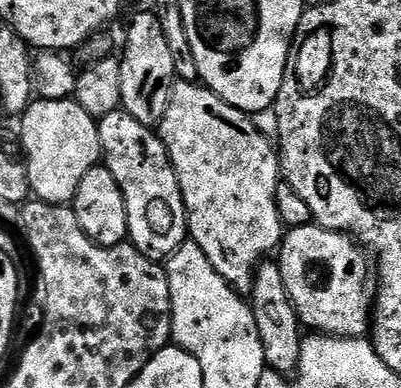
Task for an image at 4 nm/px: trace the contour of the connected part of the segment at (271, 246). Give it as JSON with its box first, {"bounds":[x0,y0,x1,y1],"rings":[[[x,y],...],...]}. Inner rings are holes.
{"bounds":[158,80,286,295],"rings":[[[177,80],[176,84],[173,85],[170,91],[168,106],[164,112],[164,118],[162,118],[158,126],[158,136],[164,142],[168,157],[171,159],[172,166],[176,172],[178,187],[182,191],[182,199],[188,212],[189,238],[194,243],[198,243],[198,247],[202,247],[202,252],[206,255],[206,259],[210,259],[210,264],[214,266],[214,271],[218,271],[218,275],[222,275],[222,279],[226,279],[226,283],[230,283],[232,289],[235,289],[241,295],[251,294],[257,269],[261,265],[261,262],[271,258],[279,250],[280,243],[284,240],[284,234],[286,232],[286,226],[280,221],[278,203],[276,202],[276,189],[282,183],[280,155],[277,146],[266,135],[262,135],[261,131],[258,131],[249,114],[243,113],[242,110],[234,107],[230,103],[226,103],[214,90],[196,81]]]}

